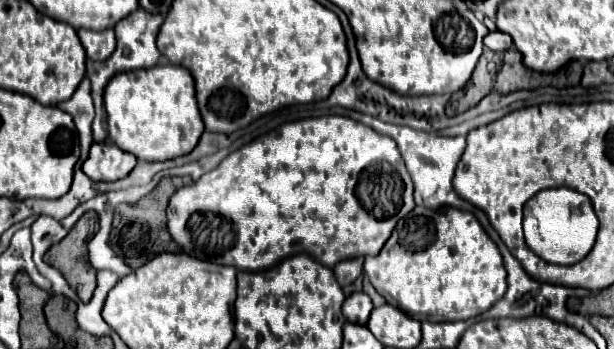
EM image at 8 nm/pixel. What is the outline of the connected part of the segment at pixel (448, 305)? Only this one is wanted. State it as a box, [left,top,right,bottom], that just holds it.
[365,206,507,322]

